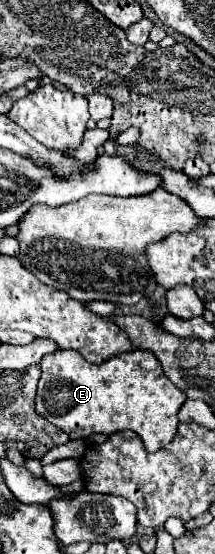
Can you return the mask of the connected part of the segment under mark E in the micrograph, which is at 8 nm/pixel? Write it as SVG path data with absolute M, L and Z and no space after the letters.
M56 350L54 354L46 354L46 358L42 358L42 378L36 394L36 412L64 430L72 440L82 440L90 434L132 430L144 442L146 450L156 452L170 444L170 438L174 438L180 424L178 410L184 402L186 394L166 378L162 366L158 366L158 360L148 350L130 350L116 354L100 366L86 362L76 350Z

